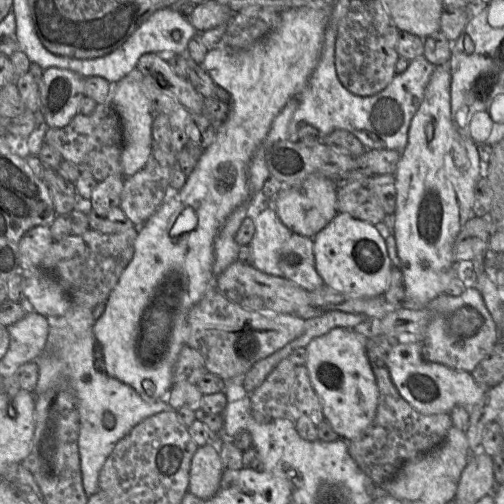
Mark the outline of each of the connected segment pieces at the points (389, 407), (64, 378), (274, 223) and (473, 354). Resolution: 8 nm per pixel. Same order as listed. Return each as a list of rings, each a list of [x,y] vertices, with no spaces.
[[[367,339],[365,349],[378,389],[378,406],[370,426],[356,439],[347,441],[347,445],[349,454],[358,467],[377,487],[384,487],[408,461],[440,446],[453,425],[449,414],[422,414],[411,407],[391,380],[387,352],[373,339]]]
[[[73,305],[65,315],[47,319],[51,332],[43,353],[35,360],[39,368],[39,378],[34,395],[37,397],[52,387],[70,387],[74,391],[80,416],[79,454],[82,481],[89,497],[100,490],[101,469],[117,443],[144,419],[174,409],[163,400],[153,403],[144,401],[129,385],[95,369],[93,309]]]
[[[266,209],[255,219],[255,234],[249,244],[252,252],[252,266],[275,277],[282,277],[278,265],[278,254],[289,240],[292,232],[281,222],[273,209]]]
[[[476,287],[465,288],[459,296],[440,294],[426,307],[431,311],[432,318],[419,343],[421,355],[426,361],[471,373],[493,346],[502,340],[499,329]]]

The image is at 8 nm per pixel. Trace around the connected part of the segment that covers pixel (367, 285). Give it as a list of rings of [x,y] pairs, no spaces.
[[[338,213],[313,238],[315,268],[324,285],[349,297],[382,297],[392,268],[385,239],[375,225]]]

